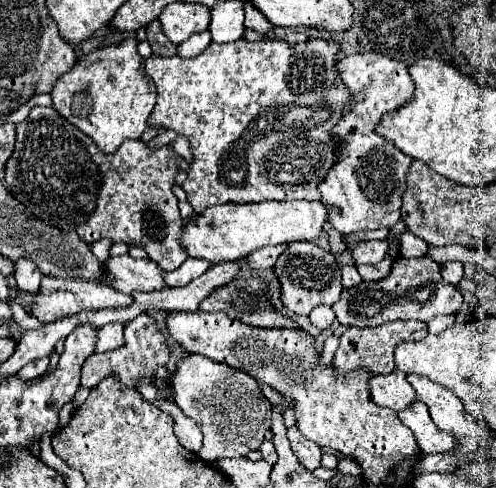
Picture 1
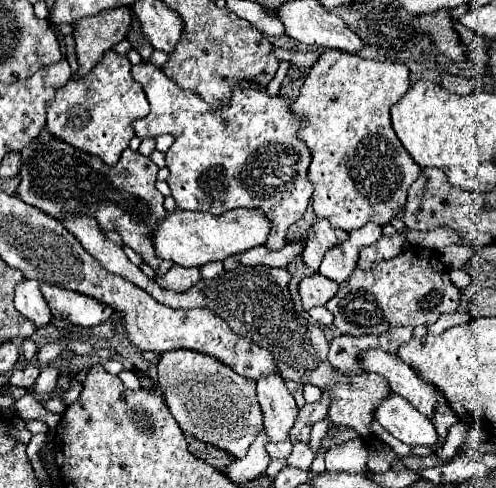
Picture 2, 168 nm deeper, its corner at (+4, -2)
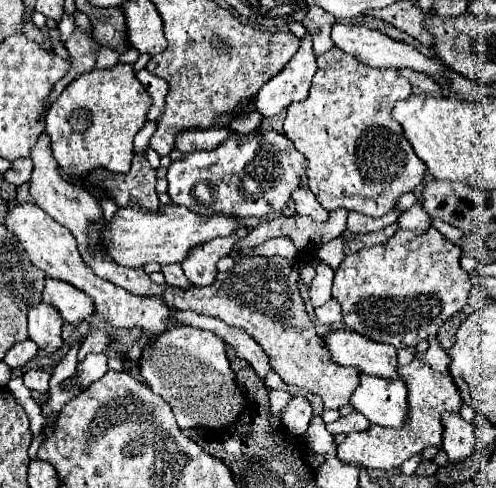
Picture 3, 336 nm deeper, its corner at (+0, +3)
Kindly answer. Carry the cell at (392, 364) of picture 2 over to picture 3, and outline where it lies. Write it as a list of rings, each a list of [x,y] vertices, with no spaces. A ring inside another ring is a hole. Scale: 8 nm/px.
[[[331,330],[321,336],[329,350],[331,362],[339,366],[353,366],[363,374],[379,378],[399,378],[397,358],[393,346],[373,342],[353,330]]]

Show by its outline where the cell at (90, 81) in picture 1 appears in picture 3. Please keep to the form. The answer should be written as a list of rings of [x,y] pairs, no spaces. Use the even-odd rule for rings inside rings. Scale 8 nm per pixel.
[[[115,64],[109,70],[91,70],[75,78],[59,96],[59,100],[49,108],[45,118],[45,130],[51,136],[51,148],[57,164],[63,172],[71,172],[81,178],[93,170],[109,170],[115,174],[125,174],[133,160],[133,138],[145,124],[145,114],[151,106],[151,96],[143,90],[141,82],[135,78],[131,64]]]

